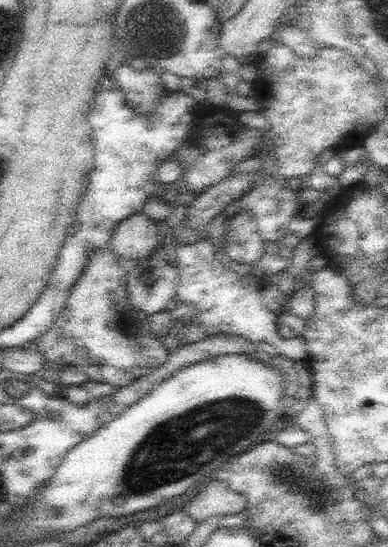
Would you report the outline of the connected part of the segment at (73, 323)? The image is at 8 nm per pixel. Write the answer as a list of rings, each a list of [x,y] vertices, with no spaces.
[[[93,250],[87,269],[79,276],[66,305],[48,332],[30,343],[48,366],[112,366],[126,370],[135,379],[152,373],[170,358],[164,338],[152,331],[151,317],[131,310],[130,294],[120,258],[113,250]]]

